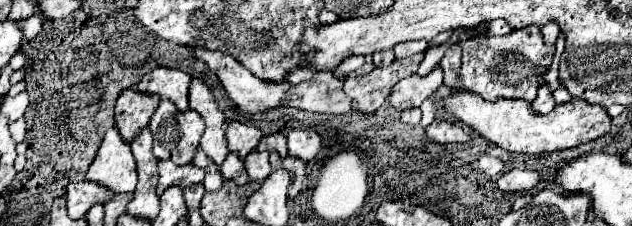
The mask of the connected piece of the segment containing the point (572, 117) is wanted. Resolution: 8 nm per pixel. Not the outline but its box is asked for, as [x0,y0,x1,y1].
[442,89,610,153]

